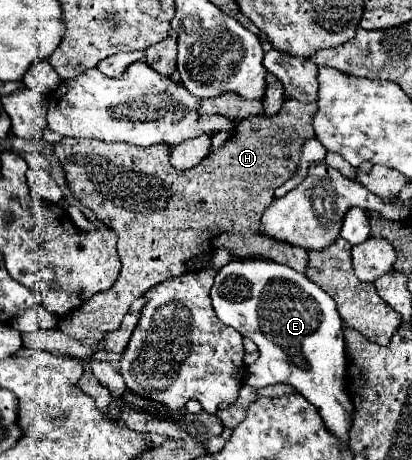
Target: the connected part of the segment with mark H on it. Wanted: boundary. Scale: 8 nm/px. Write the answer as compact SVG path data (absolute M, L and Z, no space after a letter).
M286 100L280 114L272 118L250 114L250 118L240 122L232 140L216 148L216 152L210 152L206 160L192 170L172 168L170 146L166 144L140 148L126 142L88 138L64 138L56 144L56 156L60 158L74 198L94 210L98 220L116 232L122 270L112 288L94 294L82 308L62 318L58 322L60 330L22 334L24 348L84 360L99 350L94 344L100 342L98 346L104 350L122 354L140 318L128 312L132 302L152 286L184 274L190 258L208 252L214 254L220 246L226 246L228 252L238 258L270 258L306 274L306 250L276 240L272 242L260 236L258 228L262 212L274 200L274 190L294 176L304 140L314 136L312 118L316 110L316 104Z

